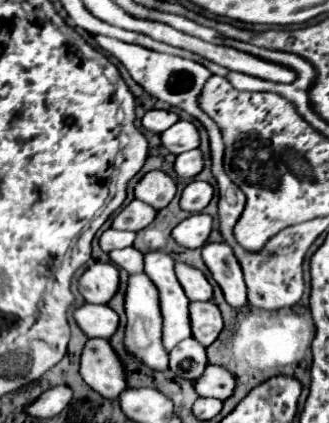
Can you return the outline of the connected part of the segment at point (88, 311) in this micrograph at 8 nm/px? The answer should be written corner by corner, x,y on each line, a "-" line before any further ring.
85,304
75,310
79,328
91,338
111,338
119,328
119,314
107,304

